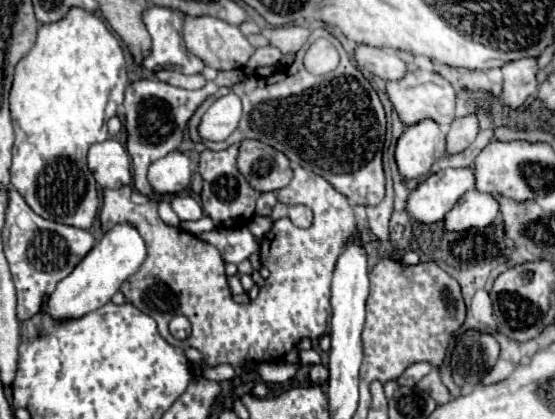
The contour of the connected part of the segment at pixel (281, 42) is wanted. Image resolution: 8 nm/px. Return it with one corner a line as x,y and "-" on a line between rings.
282,26
282,28
266,28
260,34
266,36
270,46
276,46
280,52
298,52
306,44
310,30
300,26

